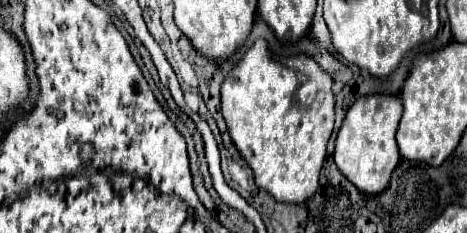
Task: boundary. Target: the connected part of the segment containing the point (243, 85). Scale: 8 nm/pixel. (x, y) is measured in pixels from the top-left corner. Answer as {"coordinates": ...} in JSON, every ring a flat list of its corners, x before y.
{"coordinates":[[256,40,222,82,222,116,238,154,254,170,260,188,268,190,276,200,292,204,302,204,314,196,326,158,326,144,334,128,334,94,330,74,312,58,304,54,280,58,268,50,266,40]]}

